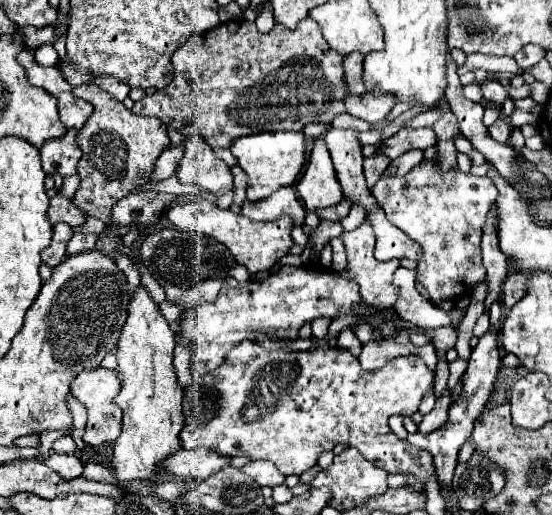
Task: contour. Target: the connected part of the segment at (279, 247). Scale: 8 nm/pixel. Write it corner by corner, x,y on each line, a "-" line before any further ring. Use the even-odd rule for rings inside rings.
208,200
172,206
166,212
166,220
178,230
216,238
218,242
222,242
230,250
230,254
234,256
234,260
238,264
246,266
246,270
250,274
256,274
260,270
272,270
276,266
276,262
282,256
286,256
290,252
290,248
294,246
294,242
290,238
292,220
288,220
286,216
282,216
280,220
274,220
274,222
254,222
242,214
222,210
216,204
210,204

